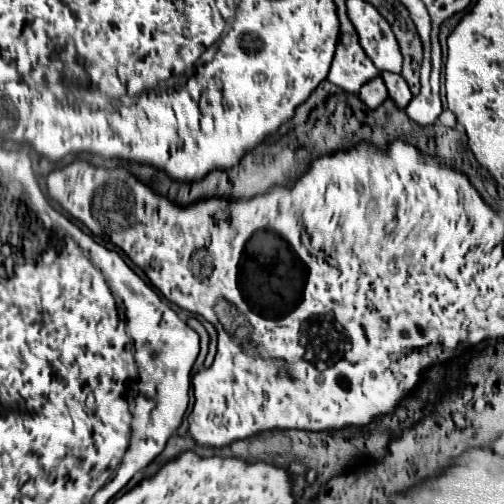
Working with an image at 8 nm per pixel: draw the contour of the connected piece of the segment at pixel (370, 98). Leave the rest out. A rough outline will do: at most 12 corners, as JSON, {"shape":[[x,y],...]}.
{"shape":[[383,79],[361,87],[359,97],[369,109],[387,99]]}

